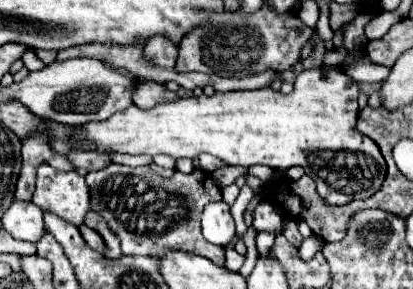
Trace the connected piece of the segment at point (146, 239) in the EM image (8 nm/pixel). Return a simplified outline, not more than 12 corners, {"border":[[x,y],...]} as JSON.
{"border":[[89,171],[91,211],[123,255],[167,247],[223,261],[201,233],[207,171]]}

